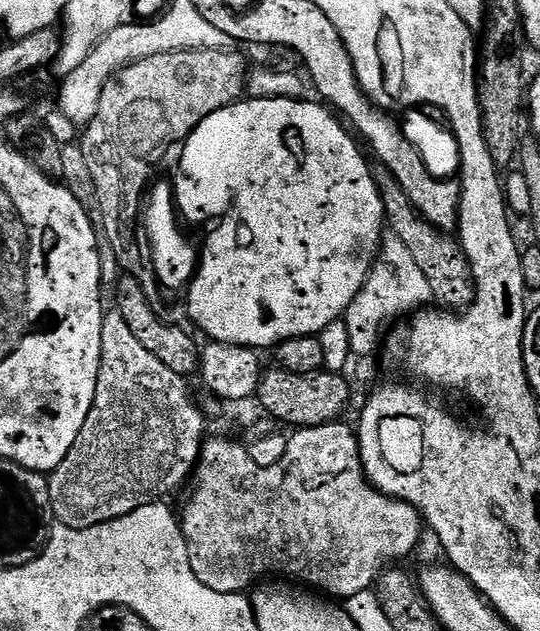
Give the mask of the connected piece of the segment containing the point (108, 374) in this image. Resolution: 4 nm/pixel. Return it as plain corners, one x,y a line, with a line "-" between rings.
112,309
105,314
102,321
102,361
98,369
98,385
96,386
96,396
94,405
86,417
86,425
82,425
82,433
78,433
78,441
70,445
70,453
62,457
62,461
47,476
48,488
50,489
50,501
52,502
52,514
55,522
61,527
73,527
74,529
90,529
94,525
102,525
114,521
118,517
126,517
126,513
134,513
147,503
154,503
163,500
164,495
171,493
175,487
180,487
184,483
184,478
193,474
194,468
200,458
200,449
204,445
206,432
204,432
204,423
206,416
199,406
192,404
192,399
188,396
189,380
185,376
174,373
174,369
166,369
154,353
149,353
144,346
138,342
138,337
126,325
126,320
122,318
122,313

